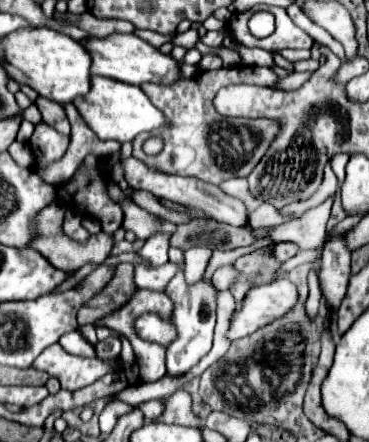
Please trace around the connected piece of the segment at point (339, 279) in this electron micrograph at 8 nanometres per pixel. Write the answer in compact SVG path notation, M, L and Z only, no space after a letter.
M335 237L325 245L323 257L321 257L321 269L319 269L319 283L321 283L321 293L327 309L331 315L337 311L341 305L347 285L349 285L349 271L351 265L351 253L345 249L343 237Z

